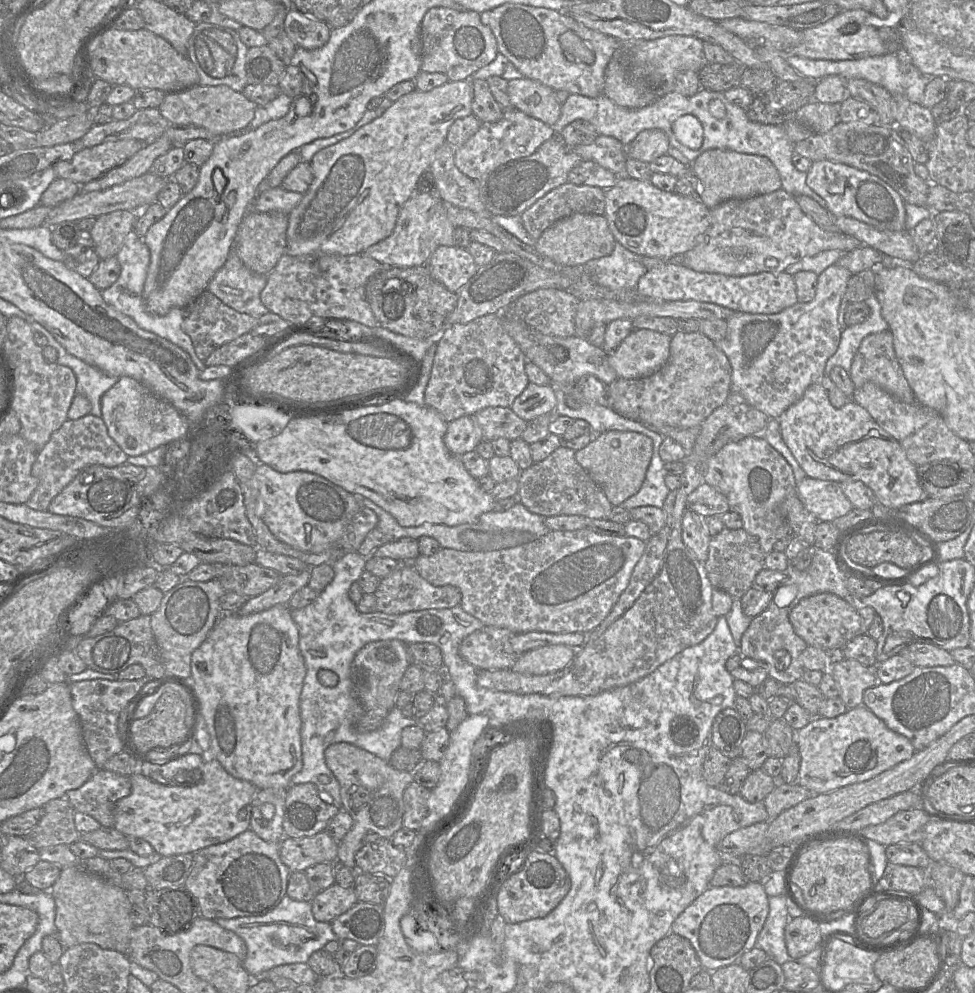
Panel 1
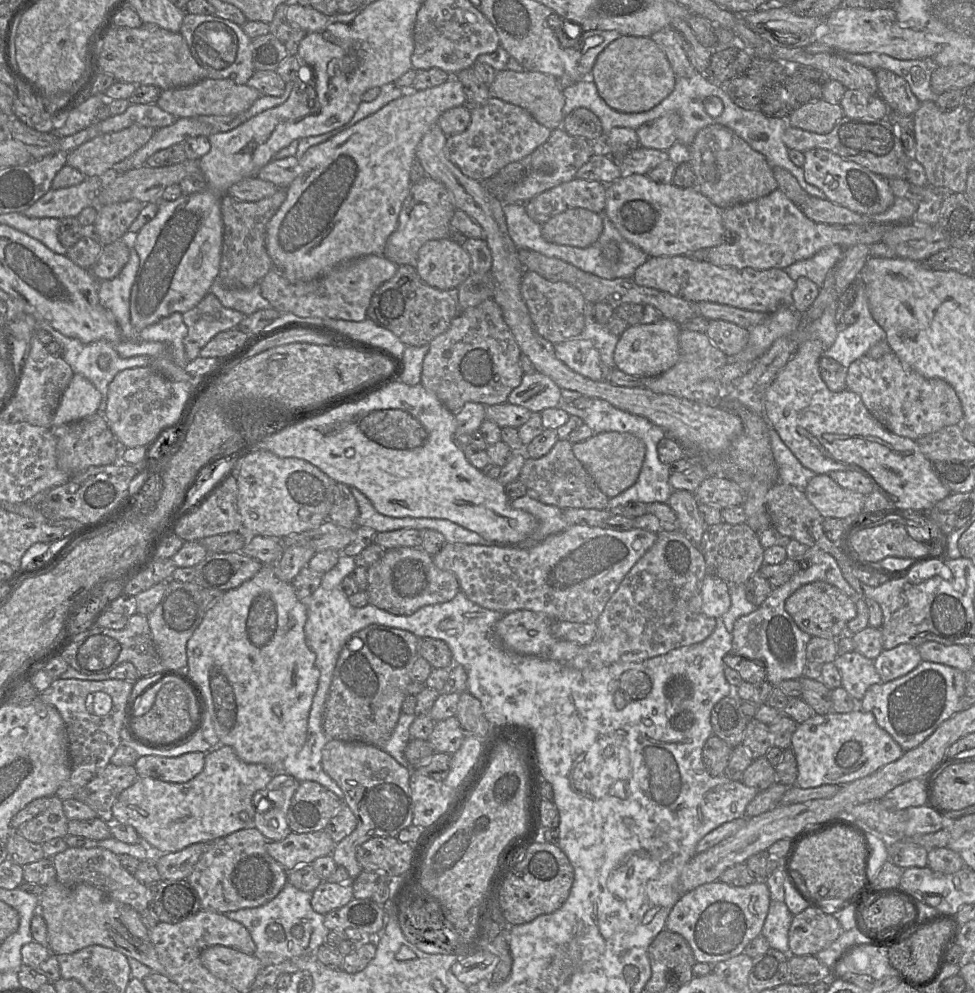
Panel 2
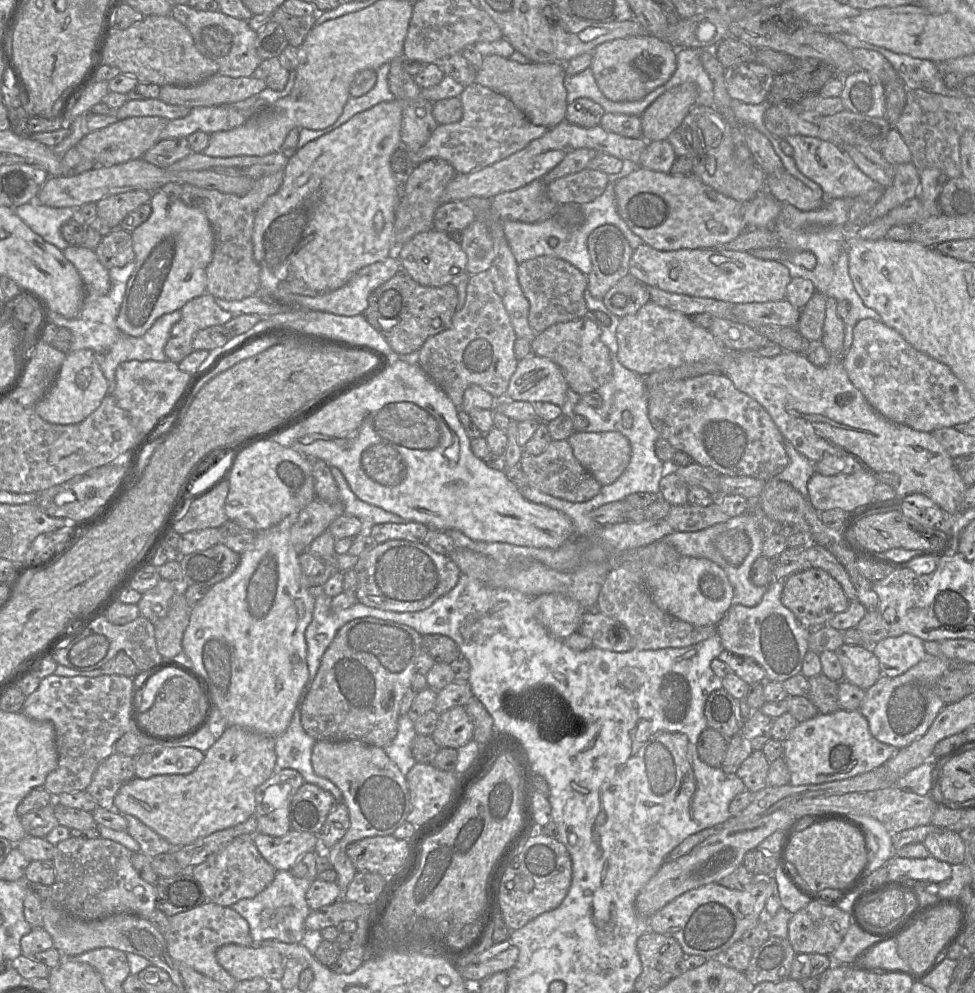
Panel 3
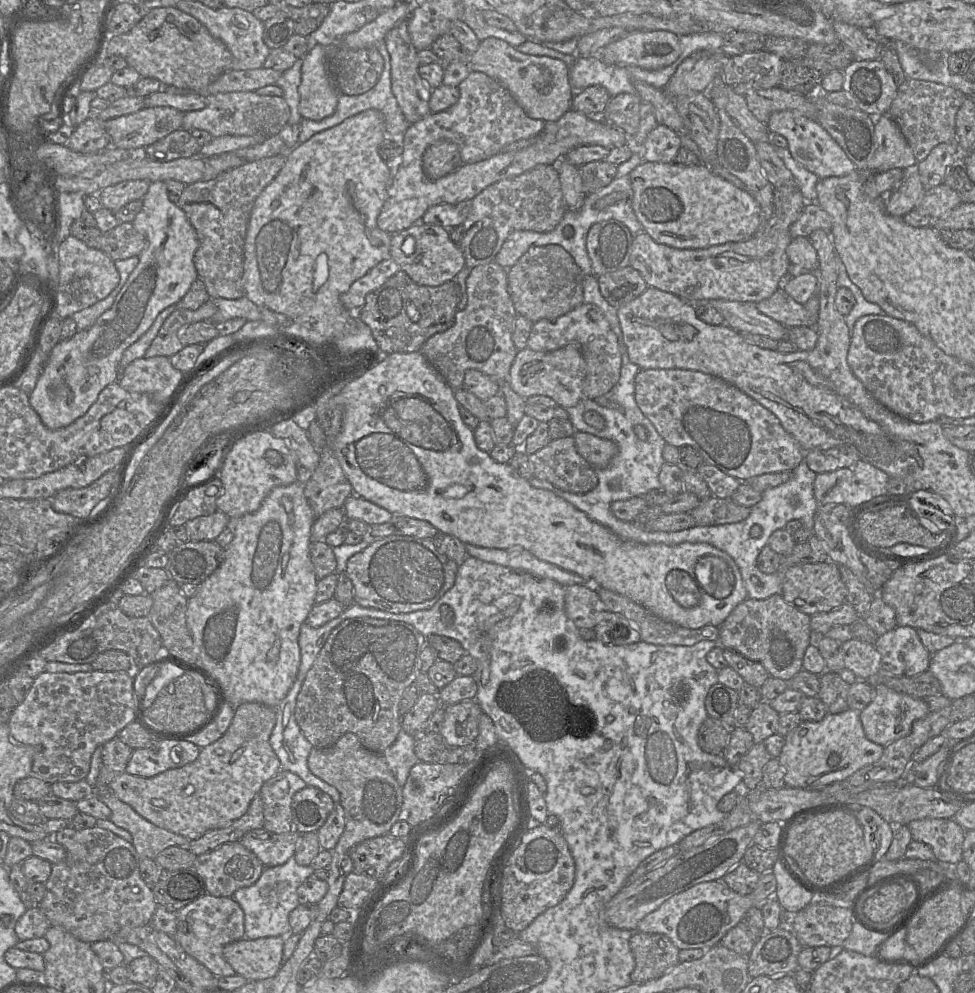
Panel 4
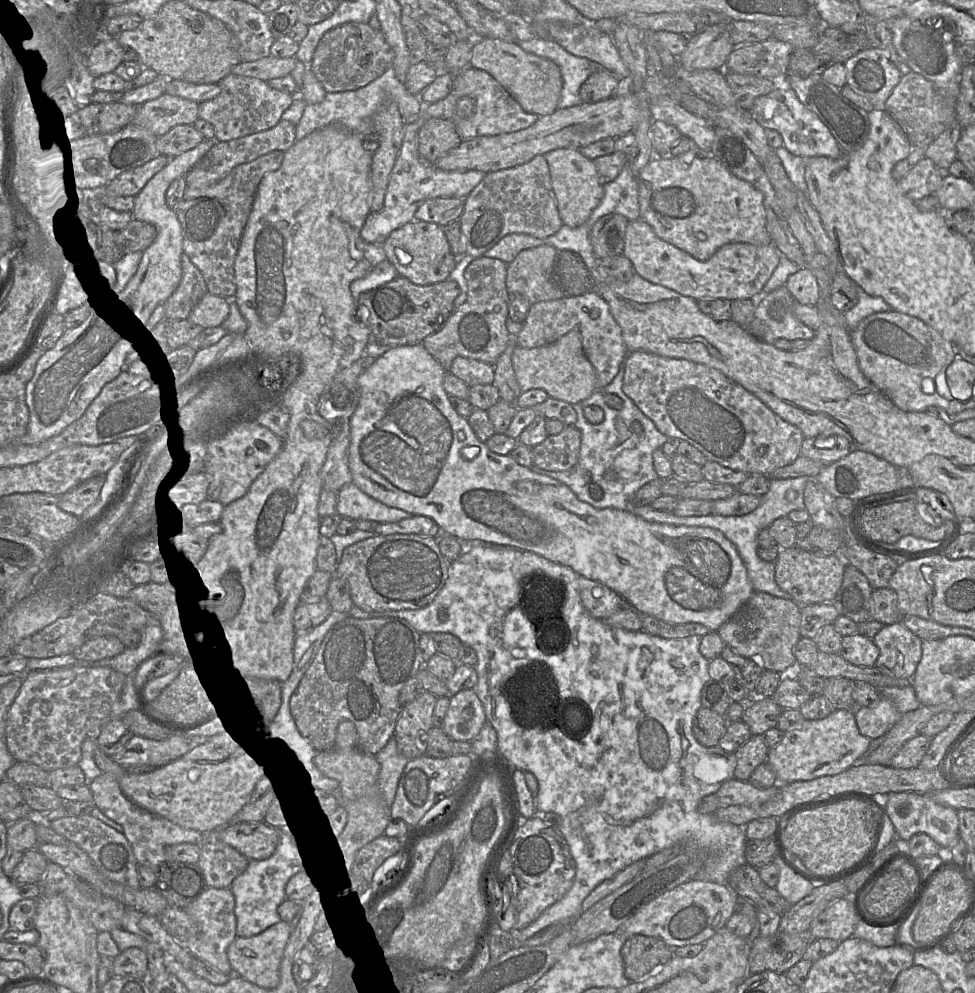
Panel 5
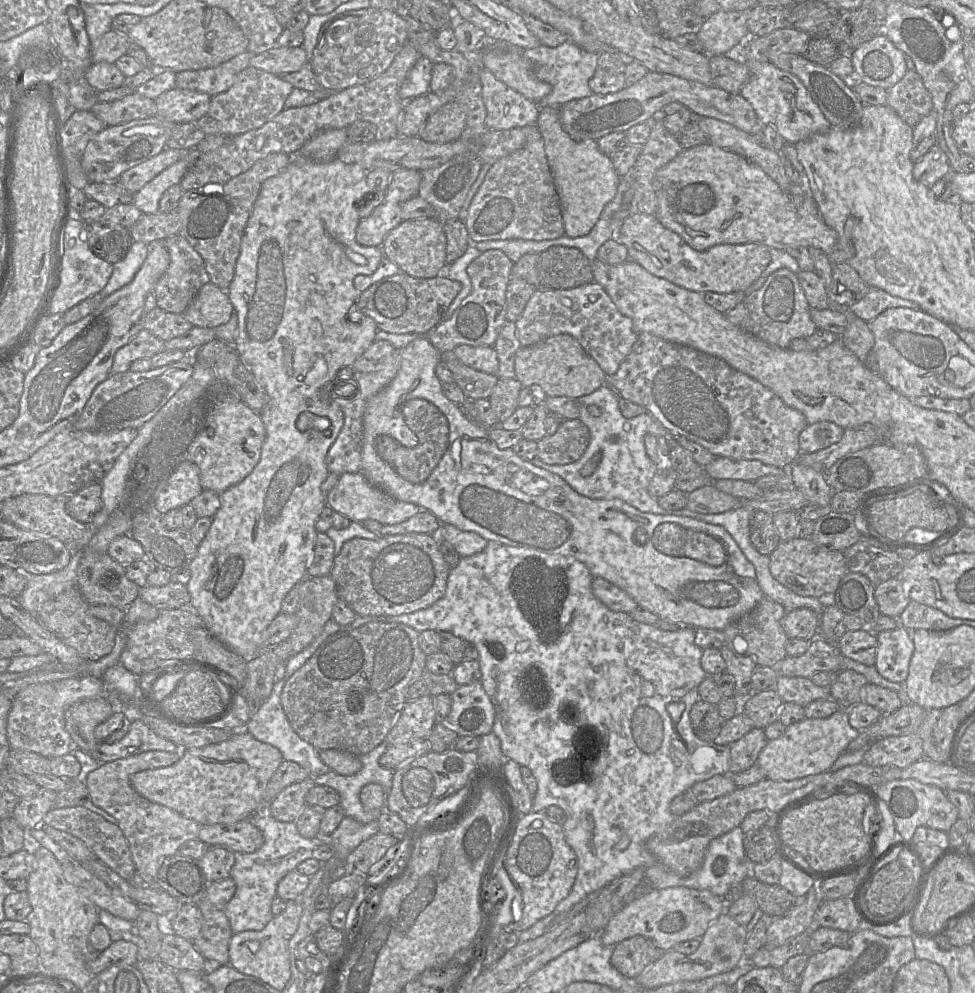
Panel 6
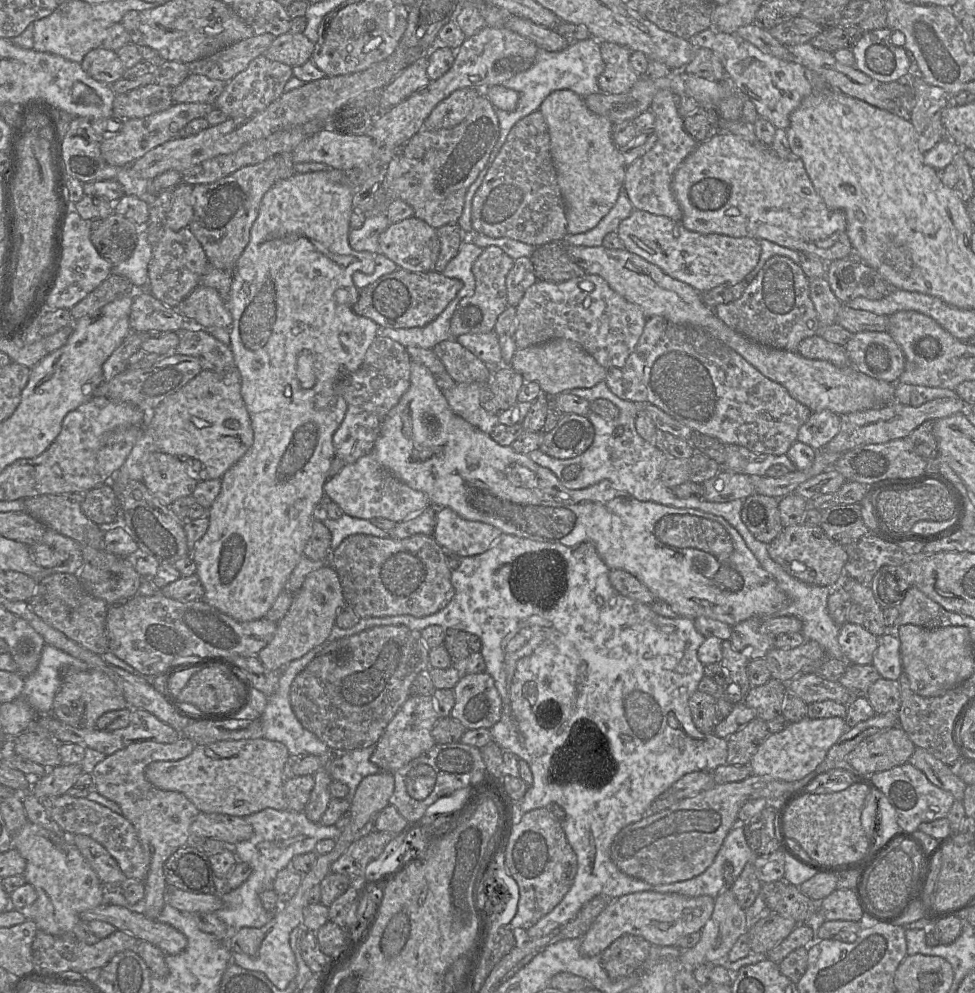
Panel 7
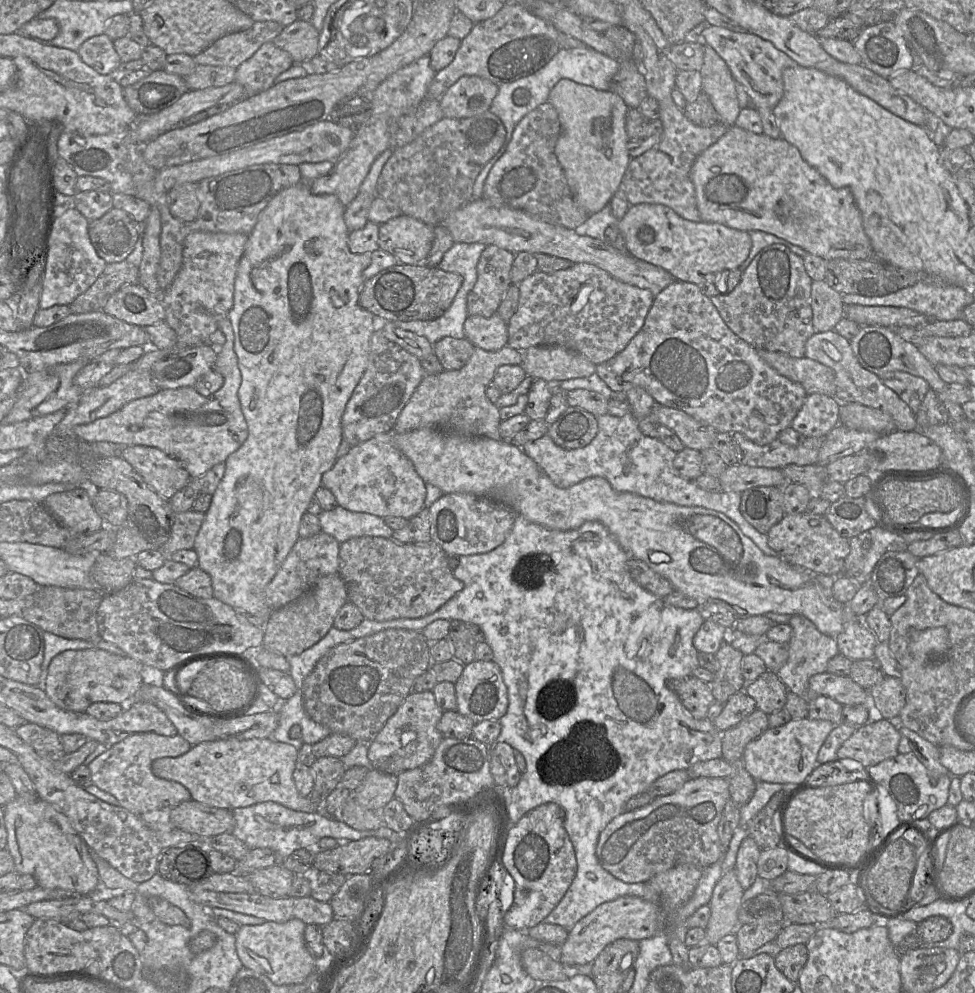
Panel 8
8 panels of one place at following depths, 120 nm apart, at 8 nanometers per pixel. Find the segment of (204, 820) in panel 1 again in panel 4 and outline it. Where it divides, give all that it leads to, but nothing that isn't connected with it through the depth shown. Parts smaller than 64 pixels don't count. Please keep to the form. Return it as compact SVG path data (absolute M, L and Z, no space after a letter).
M255 702L241 704L234 710L226 732L214 743L201 748L195 761L149 778L123 772L110 782L110 790L154 825L195 840L206 832L223 828L243 816L262 785L281 770L280 761L269 743L275 721L275 708Z

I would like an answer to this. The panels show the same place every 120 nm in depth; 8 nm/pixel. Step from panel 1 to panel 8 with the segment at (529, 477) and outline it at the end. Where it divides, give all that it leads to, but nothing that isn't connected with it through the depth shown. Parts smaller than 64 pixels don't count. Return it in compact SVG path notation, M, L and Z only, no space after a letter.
M569 406L548 427L547 434L564 449L583 448L590 444L598 432L597 417L583 408Z

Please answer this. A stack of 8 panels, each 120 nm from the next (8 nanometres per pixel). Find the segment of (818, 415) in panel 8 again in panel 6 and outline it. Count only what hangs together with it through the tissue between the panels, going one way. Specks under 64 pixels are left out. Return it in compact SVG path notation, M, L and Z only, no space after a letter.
M830 421L808 424L799 434L801 453L813 453L839 442L844 429Z

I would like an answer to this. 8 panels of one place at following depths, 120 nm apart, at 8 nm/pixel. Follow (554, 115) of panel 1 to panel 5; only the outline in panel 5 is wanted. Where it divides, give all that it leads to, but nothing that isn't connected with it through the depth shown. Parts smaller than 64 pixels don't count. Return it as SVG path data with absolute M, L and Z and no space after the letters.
M495 38L474 40L470 66L490 74L520 104L525 112L546 116L558 109L562 76L557 64L522 50L517 41Z

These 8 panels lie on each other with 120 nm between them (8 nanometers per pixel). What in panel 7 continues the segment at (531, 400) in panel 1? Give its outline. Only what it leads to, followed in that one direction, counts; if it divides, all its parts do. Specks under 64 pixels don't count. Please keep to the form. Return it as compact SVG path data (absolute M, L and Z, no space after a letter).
M552 339L525 349L517 349L510 366L525 382L537 382L542 393L556 397L572 388L591 388L605 380L607 369L597 363L579 344L567 339Z

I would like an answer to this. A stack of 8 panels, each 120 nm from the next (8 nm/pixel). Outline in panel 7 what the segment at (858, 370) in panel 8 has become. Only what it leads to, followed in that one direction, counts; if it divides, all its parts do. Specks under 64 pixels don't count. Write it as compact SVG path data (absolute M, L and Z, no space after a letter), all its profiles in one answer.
M818 334L803 339L798 345L798 353L807 359L828 361L839 368L852 366L845 346L828 342Z

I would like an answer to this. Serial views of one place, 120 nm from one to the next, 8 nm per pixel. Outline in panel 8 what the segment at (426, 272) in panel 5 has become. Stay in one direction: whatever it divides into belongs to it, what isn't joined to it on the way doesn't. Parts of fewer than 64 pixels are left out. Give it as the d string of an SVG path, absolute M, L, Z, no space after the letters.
M402 214L379 225L379 246L392 254L399 263L425 263L434 241L433 227Z

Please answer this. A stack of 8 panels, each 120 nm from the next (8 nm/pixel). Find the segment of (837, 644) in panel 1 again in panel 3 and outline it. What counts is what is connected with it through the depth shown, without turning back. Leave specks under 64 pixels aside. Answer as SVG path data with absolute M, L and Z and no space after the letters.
M809 568L788 576L781 601L808 629L827 625L828 621L836 614L847 610L850 603L840 584L829 573L820 568Z

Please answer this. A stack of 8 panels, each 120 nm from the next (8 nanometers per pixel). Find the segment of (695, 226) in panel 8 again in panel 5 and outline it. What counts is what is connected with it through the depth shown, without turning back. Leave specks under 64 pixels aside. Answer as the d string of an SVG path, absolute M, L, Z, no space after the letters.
M639 218L629 221L623 254L632 262L635 272L645 280L674 290L699 301L703 298L728 300L760 297L760 293L780 261L780 252L773 243L727 243L709 259L698 260L688 252L659 238L652 227Z

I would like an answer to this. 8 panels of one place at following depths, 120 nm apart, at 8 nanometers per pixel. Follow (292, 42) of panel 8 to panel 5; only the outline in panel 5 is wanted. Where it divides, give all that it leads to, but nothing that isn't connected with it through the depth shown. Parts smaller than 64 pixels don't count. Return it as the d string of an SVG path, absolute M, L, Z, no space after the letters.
M267 56L252 62L240 62L232 68L231 74L257 78L267 82L291 74L296 62L295 56L289 58Z

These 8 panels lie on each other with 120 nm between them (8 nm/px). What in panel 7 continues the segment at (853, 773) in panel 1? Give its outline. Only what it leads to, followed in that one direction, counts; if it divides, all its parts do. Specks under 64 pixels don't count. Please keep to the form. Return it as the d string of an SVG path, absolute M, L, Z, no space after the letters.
M840 717L811 719L789 723L782 731L770 734L751 757L749 768L752 774L767 776L786 782L806 777L825 760L829 749L847 731L845 719Z

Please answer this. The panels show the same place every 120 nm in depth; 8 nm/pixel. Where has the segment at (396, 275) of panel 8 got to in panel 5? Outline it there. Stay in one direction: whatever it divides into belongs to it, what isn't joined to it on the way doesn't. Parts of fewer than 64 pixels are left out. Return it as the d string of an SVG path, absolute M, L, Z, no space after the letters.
M398 275L392 281L360 295L357 300L359 319L370 328L371 341L390 348L417 345L442 329L454 312L454 302L459 294L459 285L449 279L422 286Z

